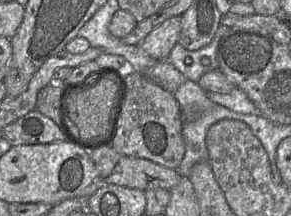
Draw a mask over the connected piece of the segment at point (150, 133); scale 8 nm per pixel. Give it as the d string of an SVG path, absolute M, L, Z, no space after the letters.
M139 72L126 77L127 92L112 147L118 153L177 169L185 154L181 107L173 93Z

